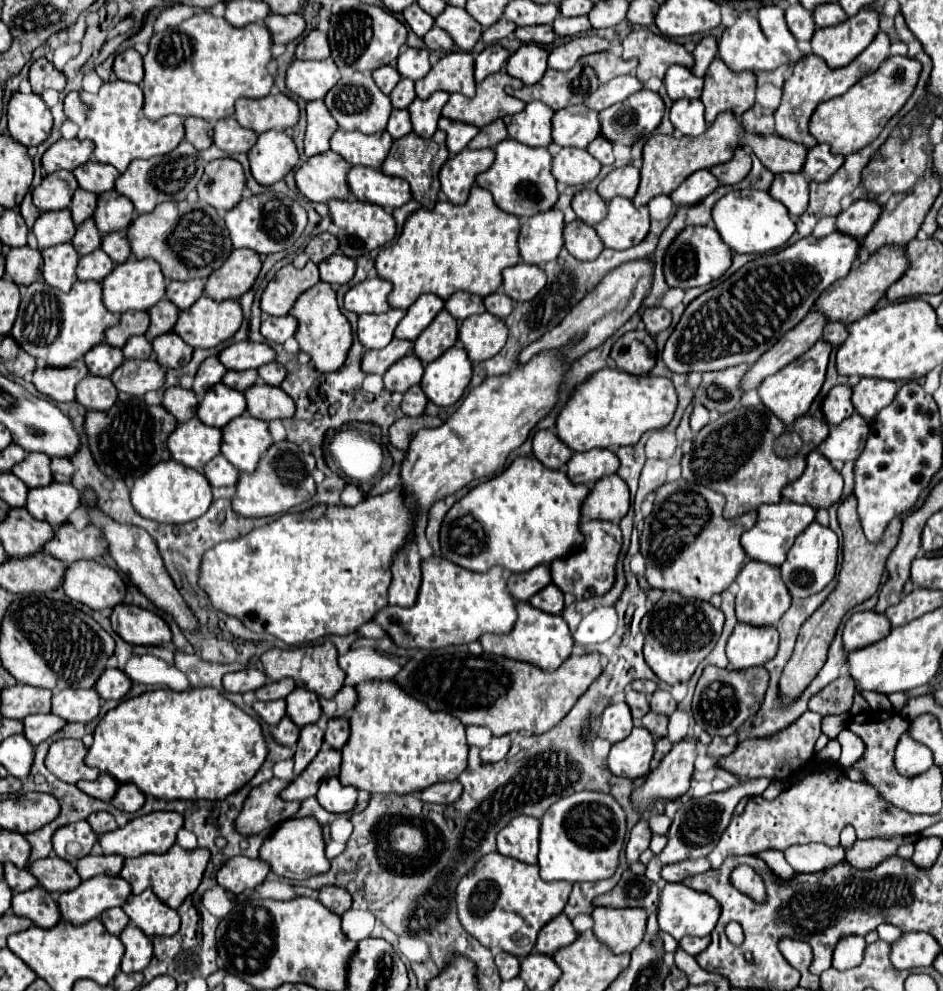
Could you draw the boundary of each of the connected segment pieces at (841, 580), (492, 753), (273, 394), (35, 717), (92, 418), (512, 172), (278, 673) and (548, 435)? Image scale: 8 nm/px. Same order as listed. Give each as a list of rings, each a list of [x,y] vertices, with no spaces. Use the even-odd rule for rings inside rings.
[[[850,494],[848,498],[842,500],[840,508],[838,508],[838,522],[844,532],[844,562],[842,562],[840,574],[838,574],[838,584],[836,584],[834,592],[826,598],[826,602],[804,622],[804,626],[800,630],[794,654],[792,654],[790,662],[786,664],[782,678],[780,678],[780,692],[782,692],[784,702],[792,702],[812,682],[812,678],[818,674],[818,670],[824,666],[828,646],[830,646],[830,642],[836,634],[836,628],[842,622],[846,610],[864,602],[878,590],[882,572],[886,568],[886,560],[892,554],[892,550],[896,548],[898,538],[900,538],[900,528],[902,528],[902,518],[896,516],[888,524],[888,528],[880,540],[876,540],[876,542],[866,540],[862,524],[860,524],[860,516],[858,516],[858,500],[854,494]]]
[[[494,736],[490,740],[490,744],[480,750],[480,758],[486,764],[494,764],[494,762],[502,760],[508,754],[508,750],[510,750],[510,738],[508,736]]]
[[[258,382],[248,390],[244,390],[244,396],[246,396],[246,410],[254,418],[274,420],[274,418],[290,418],[294,414],[292,398],[276,386]]]
[[[28,714],[22,720],[22,724],[24,724],[24,736],[32,746],[36,746],[38,742],[58,732],[64,726],[64,720],[54,714]]]
[[[142,398],[118,400],[106,412],[86,412],[84,430],[88,436],[90,452],[108,478],[138,478],[156,462],[170,458],[166,436],[176,428],[176,418],[162,406],[150,406]]]
[[[506,138],[496,146],[494,152],[494,164],[486,172],[478,174],[476,182],[494,196],[498,208],[508,210],[508,214],[514,214],[518,218],[530,218],[554,208],[554,204],[558,202],[558,190],[556,180],[550,172],[552,156],[546,148],[530,148],[512,138]]]
[[[332,642],[306,644],[306,646],[298,646],[298,648],[288,648],[288,650],[272,648],[272,650],[264,652],[260,660],[262,660],[264,672],[270,680],[276,682],[276,680],[292,678],[298,688],[312,690],[324,698],[332,698],[344,684],[344,670],[340,670],[340,666],[338,666],[338,652]]]
[[[538,430],[534,434],[532,452],[546,468],[562,468],[568,456],[572,456],[572,450],[552,430]]]

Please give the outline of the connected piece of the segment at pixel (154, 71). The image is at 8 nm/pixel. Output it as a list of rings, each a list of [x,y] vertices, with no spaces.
[[[210,12],[194,14],[192,18],[180,22],[174,28],[164,32],[156,32],[150,40],[148,52],[144,56],[144,116],[148,120],[160,120],[168,114],[178,114],[182,118],[198,116],[208,122],[216,122],[220,118],[228,118],[234,114],[234,102],[238,98],[264,98],[274,78],[268,74],[266,64],[270,62],[270,32],[262,24],[248,24],[244,28],[234,28],[224,18],[216,18]]]

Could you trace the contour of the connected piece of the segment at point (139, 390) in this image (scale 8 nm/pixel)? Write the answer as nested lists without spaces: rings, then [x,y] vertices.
[[[152,358],[148,360],[124,360],[110,376],[118,392],[126,392],[130,396],[142,396],[148,390],[158,390],[164,384],[164,374],[160,364]]]

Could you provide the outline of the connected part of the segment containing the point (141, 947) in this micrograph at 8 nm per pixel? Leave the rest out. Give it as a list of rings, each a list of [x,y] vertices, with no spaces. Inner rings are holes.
[[[132,924],[122,930],[120,940],[124,944],[122,972],[142,972],[152,958],[152,940]]]

